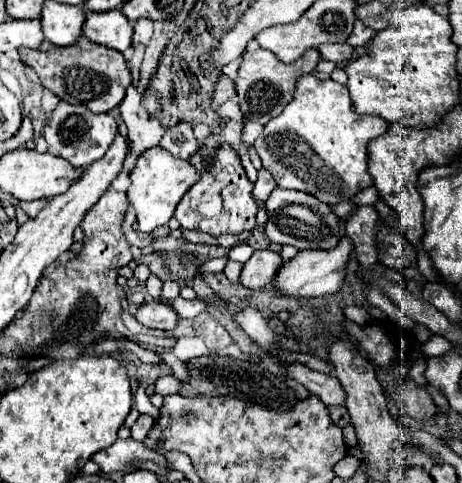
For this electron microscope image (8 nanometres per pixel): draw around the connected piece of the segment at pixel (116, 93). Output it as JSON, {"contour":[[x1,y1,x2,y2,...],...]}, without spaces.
{"contour":[[80,36,72,46,44,44,44,50,20,48,18,52,22,62,36,70,44,88,54,92,60,100,66,100,68,104,84,104,96,114,108,112,118,106,132,82,126,60,118,50,98,46,84,36]]}

